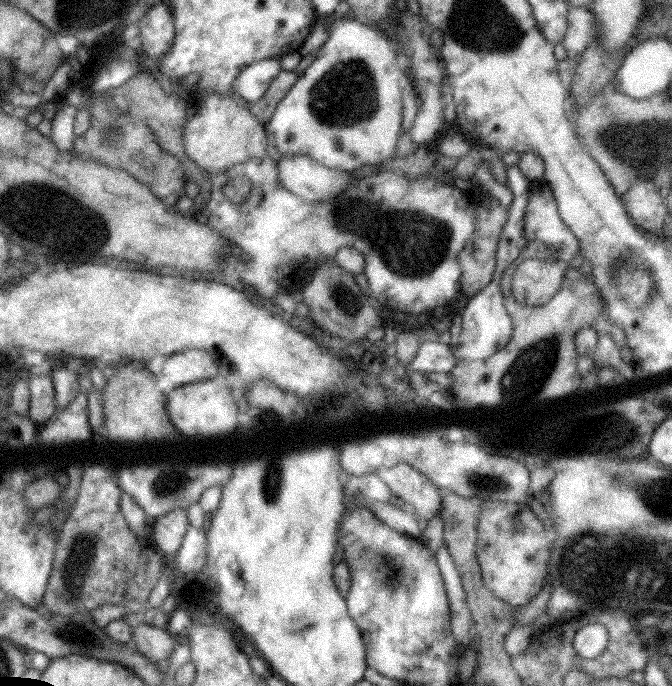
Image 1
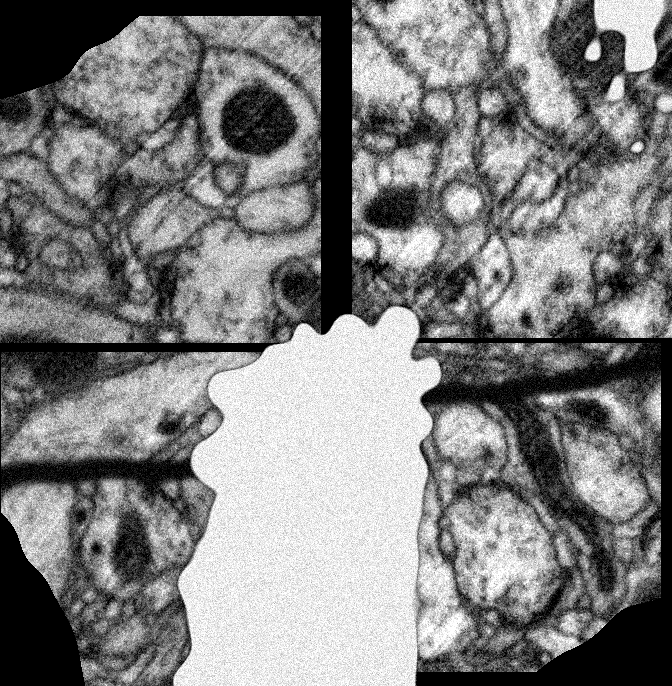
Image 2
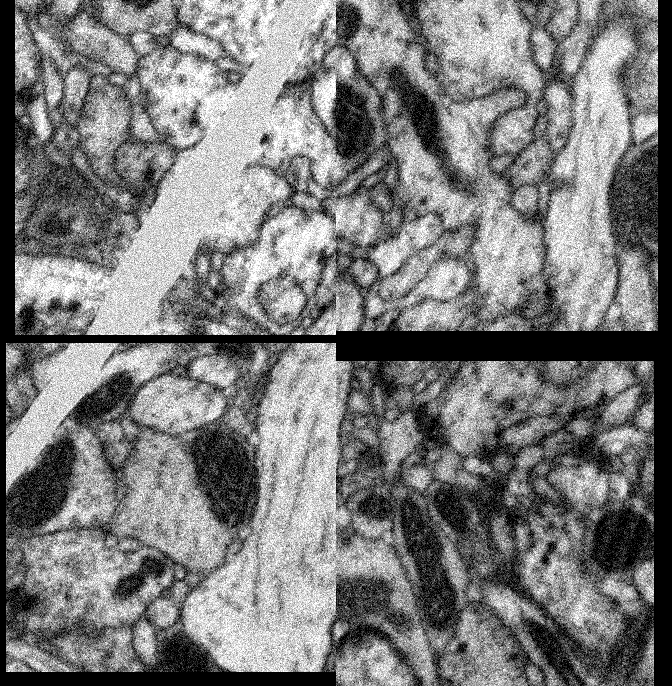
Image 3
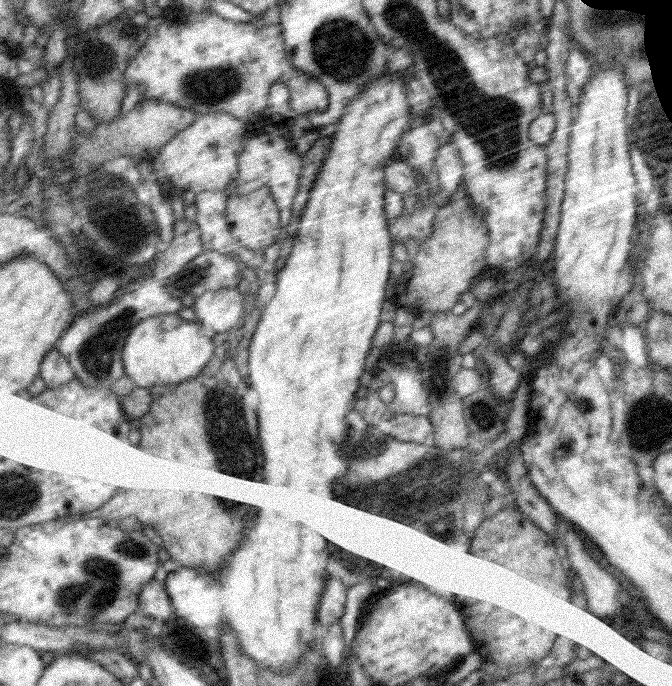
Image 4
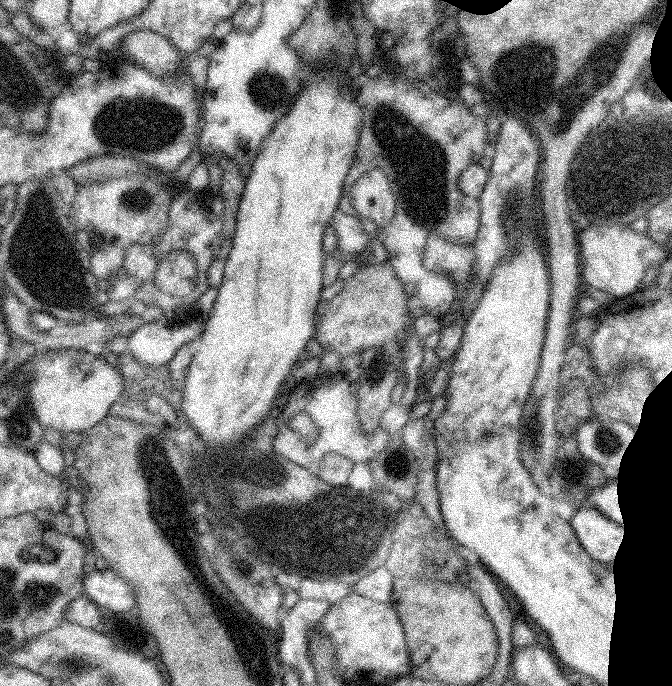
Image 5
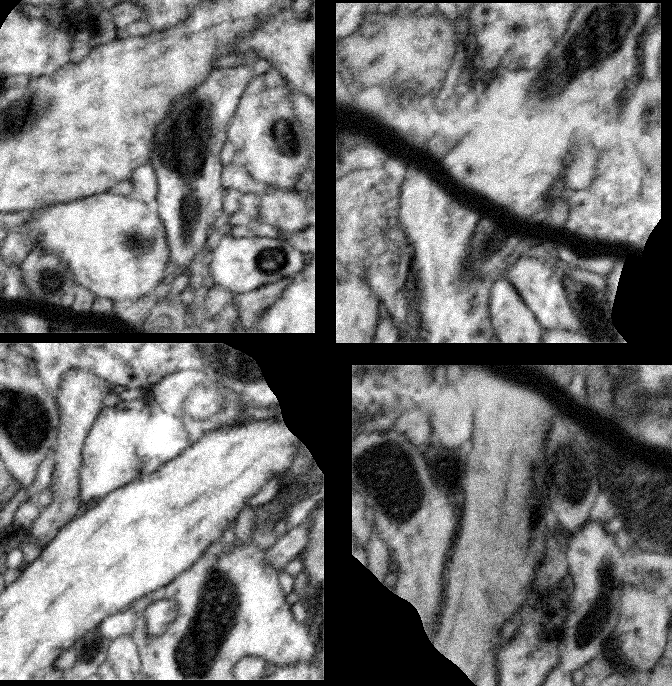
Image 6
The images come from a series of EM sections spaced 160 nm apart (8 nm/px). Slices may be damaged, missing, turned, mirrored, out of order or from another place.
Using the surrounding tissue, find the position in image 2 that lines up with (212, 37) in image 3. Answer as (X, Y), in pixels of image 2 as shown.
(106, 109)

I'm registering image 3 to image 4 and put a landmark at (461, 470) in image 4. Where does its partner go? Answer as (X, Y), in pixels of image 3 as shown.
(425, 564)

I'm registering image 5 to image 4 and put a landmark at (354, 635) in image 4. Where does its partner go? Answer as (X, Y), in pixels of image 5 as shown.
(287, 634)

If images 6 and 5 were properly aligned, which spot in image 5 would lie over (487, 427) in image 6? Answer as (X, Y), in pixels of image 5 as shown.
(140, 573)

